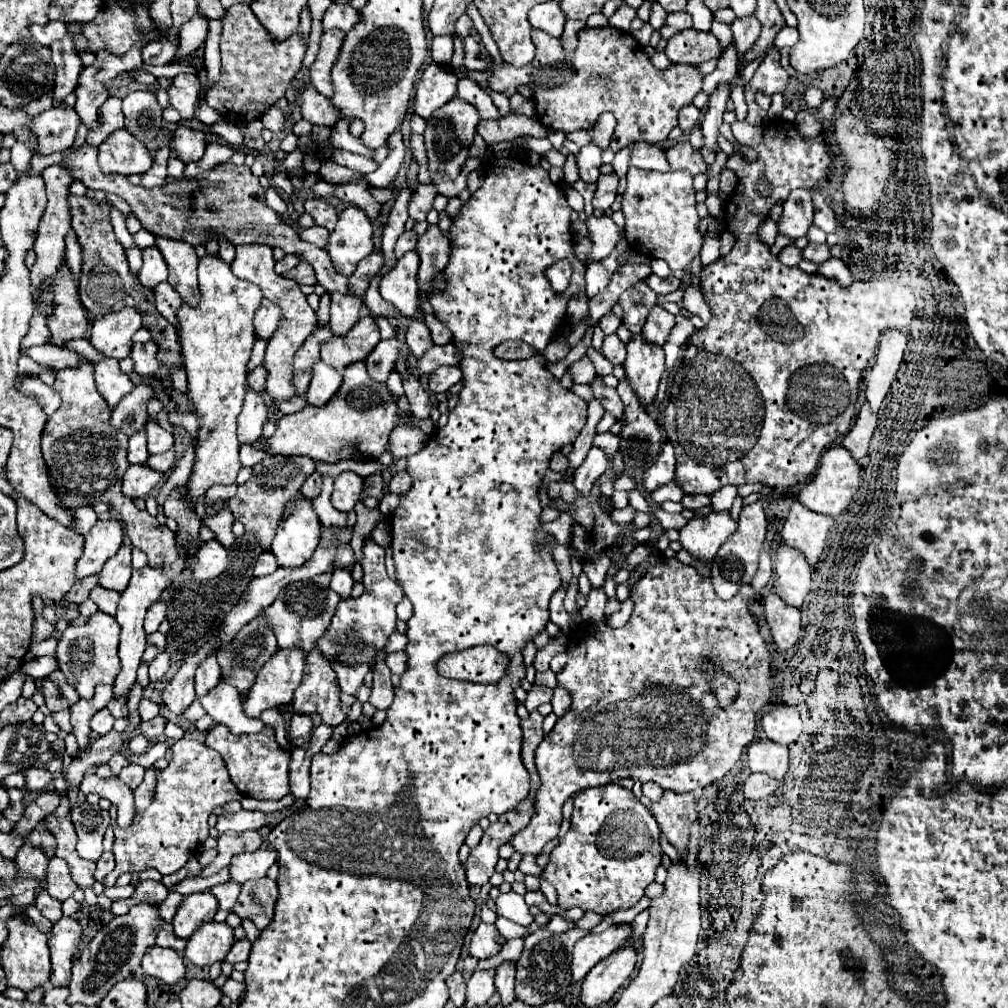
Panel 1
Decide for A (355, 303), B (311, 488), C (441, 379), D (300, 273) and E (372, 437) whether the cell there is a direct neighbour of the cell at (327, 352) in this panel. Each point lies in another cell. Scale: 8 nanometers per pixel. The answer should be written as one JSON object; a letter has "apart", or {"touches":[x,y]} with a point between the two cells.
{"A":{"touches":[350,329]},"B":"apart","C":"apart","D":"apart","E":{"touches":[350,363]}}

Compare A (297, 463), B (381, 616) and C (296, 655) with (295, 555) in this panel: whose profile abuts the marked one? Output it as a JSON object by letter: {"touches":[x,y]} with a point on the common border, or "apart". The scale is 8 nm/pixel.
{"A":{"touches":[276,529]},"B":"apart","C":"apart"}

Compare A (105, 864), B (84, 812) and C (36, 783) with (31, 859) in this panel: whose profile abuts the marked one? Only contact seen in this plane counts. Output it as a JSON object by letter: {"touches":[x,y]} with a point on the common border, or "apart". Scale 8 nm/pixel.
{"A":"apart","B":"apart","C":"apart"}

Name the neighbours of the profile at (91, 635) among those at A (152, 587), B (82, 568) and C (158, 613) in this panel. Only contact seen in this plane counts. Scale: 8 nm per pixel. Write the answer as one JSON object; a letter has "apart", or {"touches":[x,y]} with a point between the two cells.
{"A":{"touches":[117,649]},"B":"apart","C":"apart"}

